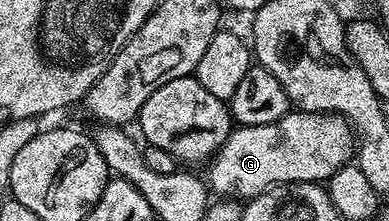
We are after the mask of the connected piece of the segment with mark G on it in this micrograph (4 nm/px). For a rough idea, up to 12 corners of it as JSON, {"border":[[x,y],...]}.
{"border":[[291,109],[235,126],[209,160],[215,196],[322,183],[351,162],[341,115]]}

